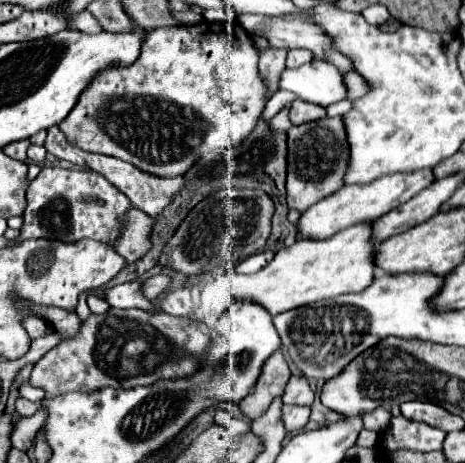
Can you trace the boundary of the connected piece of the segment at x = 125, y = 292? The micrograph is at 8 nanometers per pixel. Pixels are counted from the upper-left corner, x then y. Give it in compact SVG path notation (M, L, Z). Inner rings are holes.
M131 281L131 283L105 289L105 301L111 307L141 307L141 309L153 311L151 301L145 299L141 293L141 281Z

